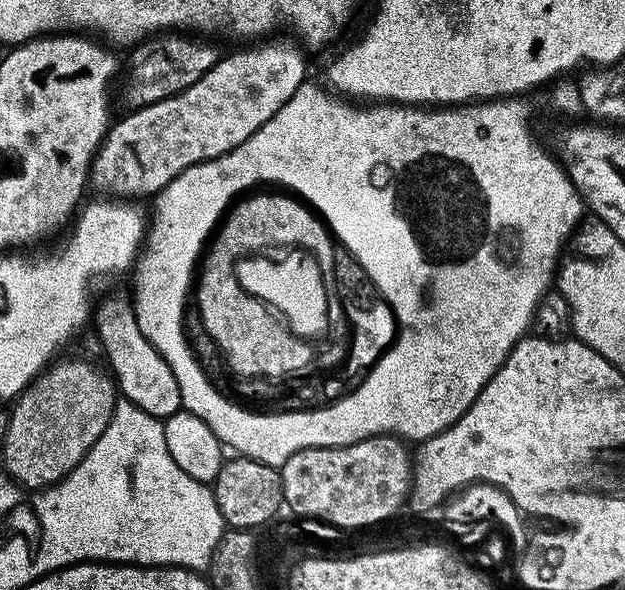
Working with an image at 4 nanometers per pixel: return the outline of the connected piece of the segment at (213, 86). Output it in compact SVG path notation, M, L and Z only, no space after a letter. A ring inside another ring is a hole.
M265 41L251 44L254 45L251 49L242 49L239 53L232 54L231 57L223 56L214 68L208 70L198 82L193 83L187 90L180 91L179 94L172 95L163 101L154 102L151 105L127 112L127 117L122 117L119 121L117 118L111 124L105 139L102 140L102 146L99 147L94 161L90 164L89 184L93 188L95 185L102 192L99 194L109 195L114 199L142 199L138 197L146 196L149 198L151 195L157 195L168 182L179 177L188 167L198 165L202 161L211 161L217 157L223 157L228 151L232 151L237 145L244 143L244 139L248 139L253 133L260 131L260 127L264 127L264 123L268 123L268 119L272 119L272 115L276 115L276 111L280 111L280 107L284 107L284 103L288 103L288 99L292 99L292 95L296 95L296 91L307 80L306 61L302 58L303 50L297 44L294 46L290 41Z

